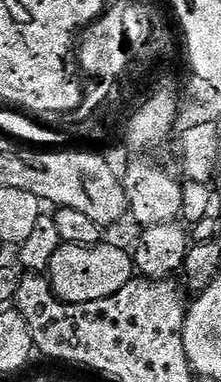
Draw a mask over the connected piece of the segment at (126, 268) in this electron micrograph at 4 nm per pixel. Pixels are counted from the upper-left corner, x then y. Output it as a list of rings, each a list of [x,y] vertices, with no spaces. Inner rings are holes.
[[[61,244],[50,260],[46,277],[56,297],[64,302],[86,304],[90,300],[106,300],[106,296],[114,296],[114,292],[130,284],[134,277],[134,258],[120,246]]]

